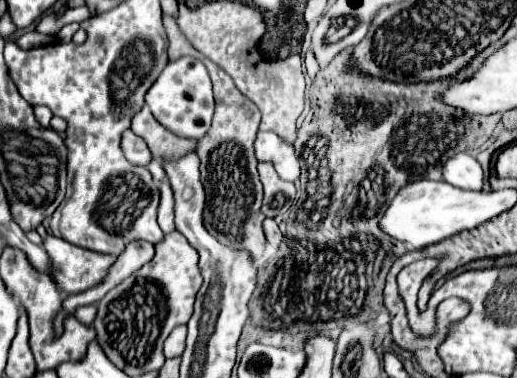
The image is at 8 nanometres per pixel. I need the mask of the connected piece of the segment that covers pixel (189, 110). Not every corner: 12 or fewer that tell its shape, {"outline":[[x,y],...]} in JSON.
{"outline":[[169,63],[145,95],[171,133],[201,139],[213,119],[207,67]]}

